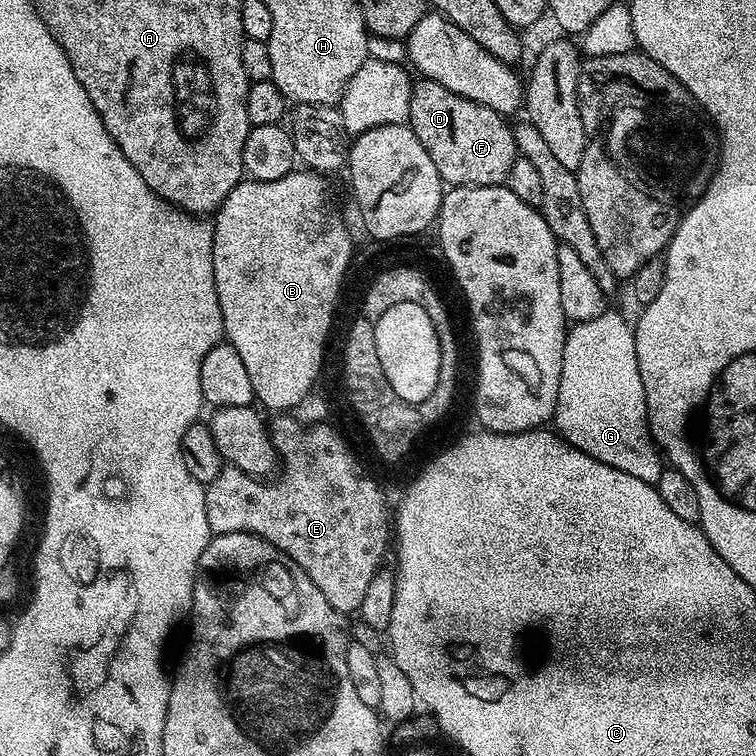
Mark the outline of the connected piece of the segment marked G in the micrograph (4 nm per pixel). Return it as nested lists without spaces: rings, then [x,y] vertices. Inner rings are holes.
[[[606,310],[590,322],[569,327],[562,354],[562,378],[558,386],[554,428],[578,450],[590,454],[606,466],[614,466],[614,470],[626,470],[626,474],[634,474],[634,478],[642,478],[642,482],[655,484],[664,473],[666,464],[648,423],[646,390],[638,370],[636,334],[633,325],[627,324],[618,313]]]

